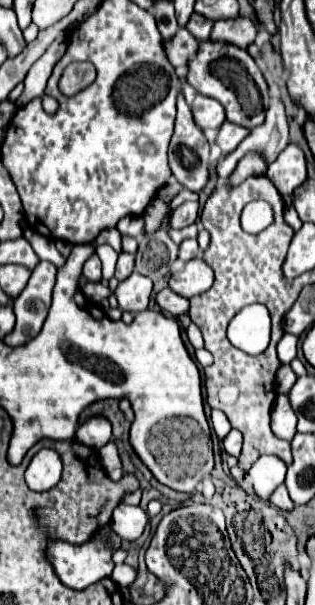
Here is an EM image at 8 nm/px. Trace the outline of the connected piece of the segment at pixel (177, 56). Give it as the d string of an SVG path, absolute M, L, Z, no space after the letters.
M179 28L173 38L163 40L163 48L173 68L179 68L185 66L191 56L195 56L195 48L199 48L199 42L185 28Z

